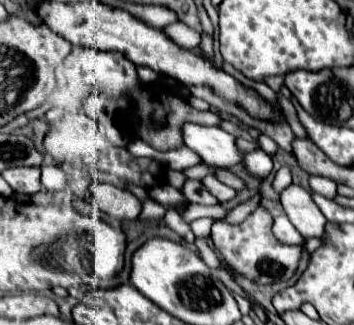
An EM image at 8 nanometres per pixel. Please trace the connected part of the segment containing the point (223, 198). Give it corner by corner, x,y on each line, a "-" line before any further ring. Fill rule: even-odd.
206,176
204,180
204,186
224,204
224,202
228,202
228,200
232,200
234,196
236,196
236,190
234,188
230,188
230,186
226,186
226,184
222,184
220,180
216,180
214,176

